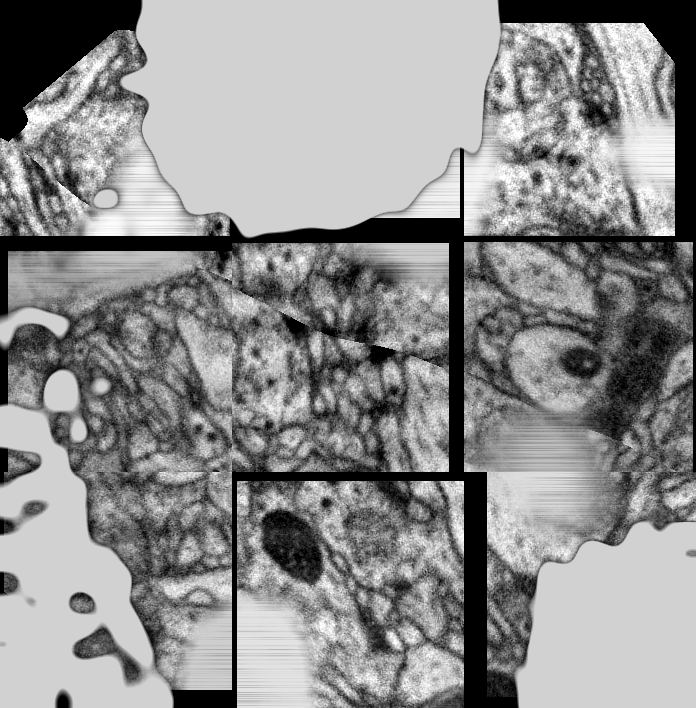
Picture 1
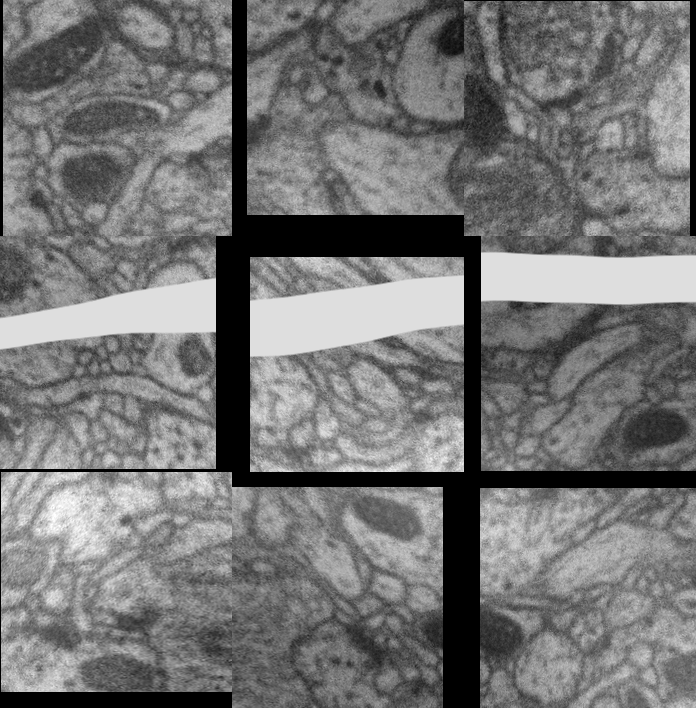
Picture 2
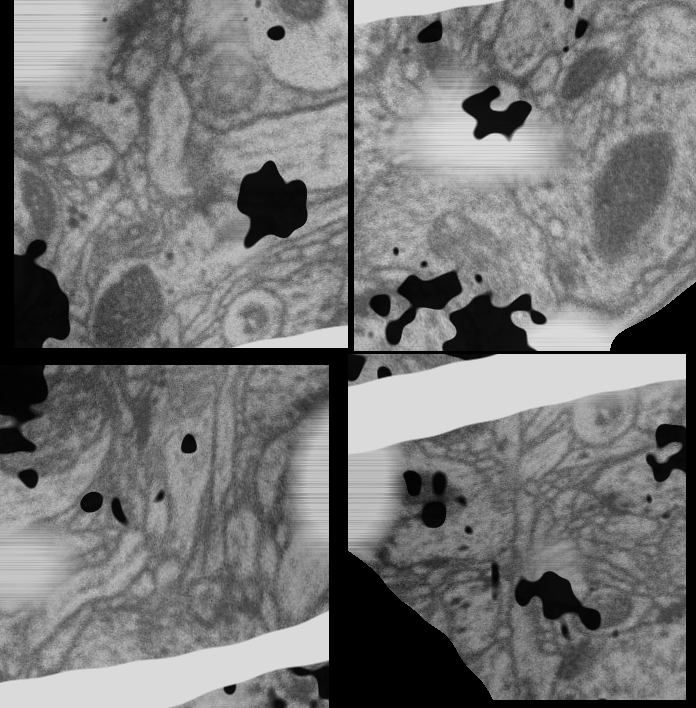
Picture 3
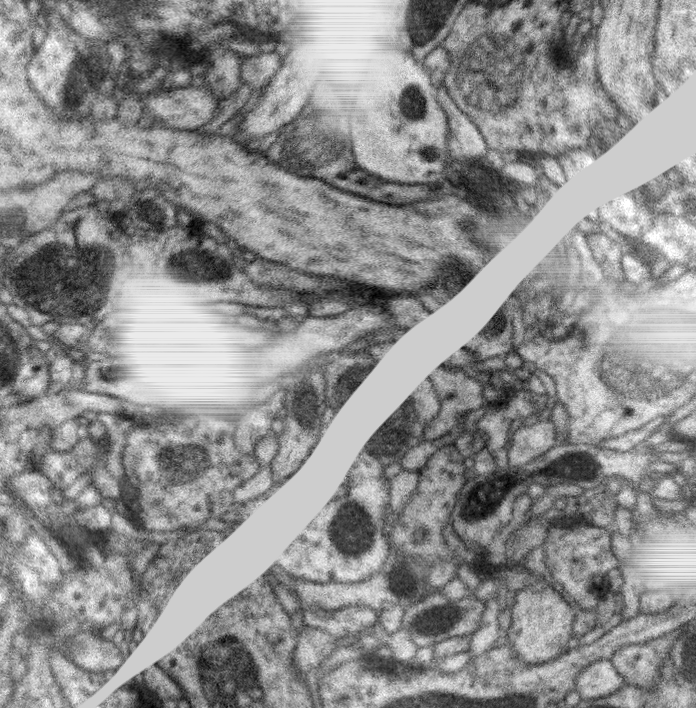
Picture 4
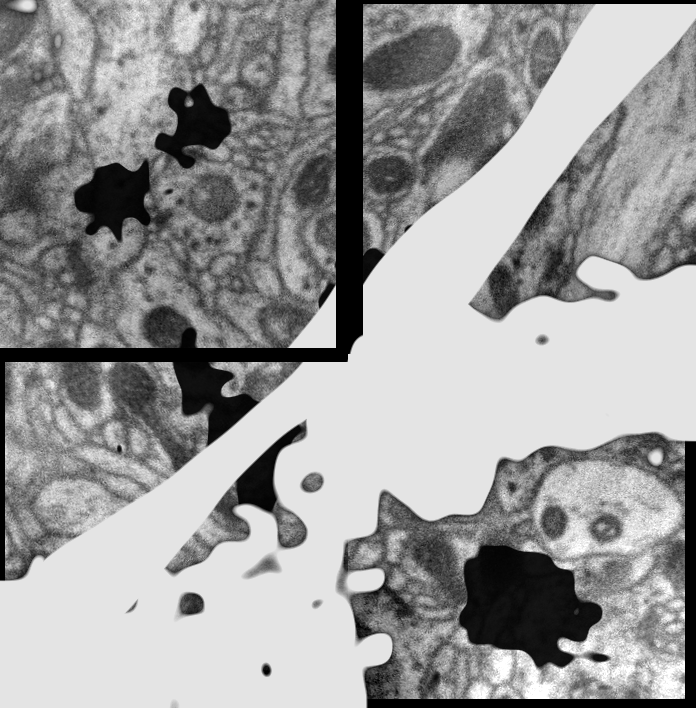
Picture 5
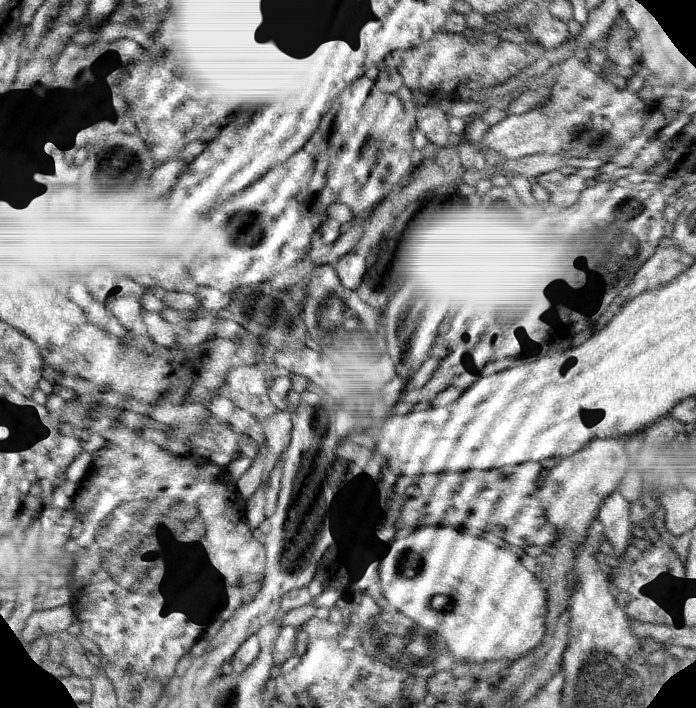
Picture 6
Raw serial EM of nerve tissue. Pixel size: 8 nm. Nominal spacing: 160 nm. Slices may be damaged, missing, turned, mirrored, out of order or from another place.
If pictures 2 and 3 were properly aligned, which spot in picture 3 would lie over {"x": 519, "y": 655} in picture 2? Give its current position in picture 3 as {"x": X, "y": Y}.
{"x": 649, "y": 64}

